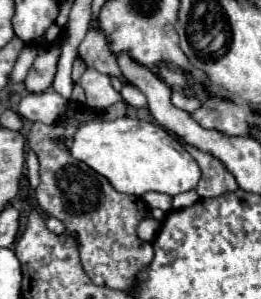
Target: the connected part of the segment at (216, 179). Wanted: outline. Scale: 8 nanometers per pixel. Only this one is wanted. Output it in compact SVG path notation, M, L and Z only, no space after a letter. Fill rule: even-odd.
M179 139L183 143L183 147L191 153L191 157L199 163L201 167L201 181L197 185L197 193L199 197L217 197L229 191L237 191L239 185L235 181L235 177L231 177L231 173L225 171L221 161L215 161L215 157L187 145L183 139Z

